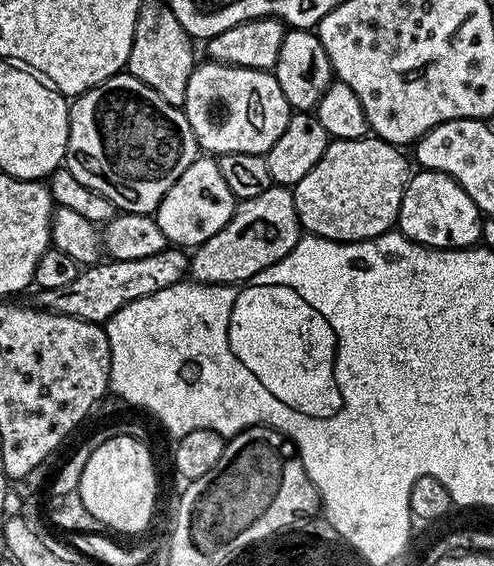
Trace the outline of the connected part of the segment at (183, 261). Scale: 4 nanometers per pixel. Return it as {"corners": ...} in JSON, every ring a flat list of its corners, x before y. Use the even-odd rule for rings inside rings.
{"corners":[[173,246,138,260,102,260,79,271,76,278,64,288,39,289,34,302,39,309,54,314,74,316,96,325,104,324,118,308,183,281,187,277,190,262,189,253,185,249]]}

